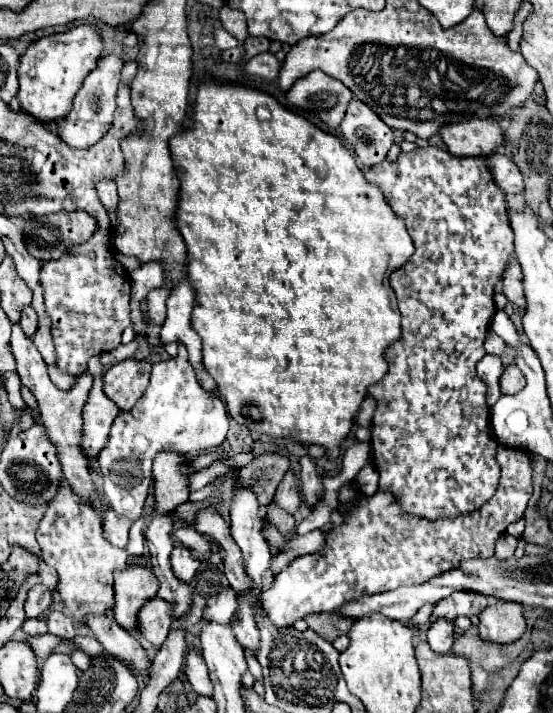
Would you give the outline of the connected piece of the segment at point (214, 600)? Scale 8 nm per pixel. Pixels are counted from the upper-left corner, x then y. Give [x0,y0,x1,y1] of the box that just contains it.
[204,590,236,624]

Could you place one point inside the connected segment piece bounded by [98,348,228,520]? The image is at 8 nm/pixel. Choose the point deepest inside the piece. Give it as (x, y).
(174, 412)

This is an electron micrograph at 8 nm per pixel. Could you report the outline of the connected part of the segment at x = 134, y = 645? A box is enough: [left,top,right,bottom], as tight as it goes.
[88,616,150,672]

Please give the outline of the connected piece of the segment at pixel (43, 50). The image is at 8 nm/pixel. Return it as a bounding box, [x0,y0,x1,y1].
[18,24,102,124]

